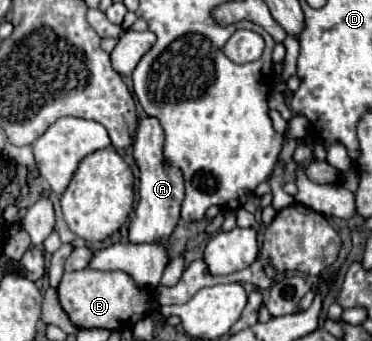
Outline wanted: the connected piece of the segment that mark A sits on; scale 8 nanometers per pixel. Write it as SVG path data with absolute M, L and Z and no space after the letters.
M145 117L139 121L137 127L137 149L135 149L135 163L139 167L139 205L135 209L135 217L129 225L129 241L131 243L167 243L171 237L177 221L179 209L185 195L183 177L177 167L171 167L163 159L163 129L157 119Z

